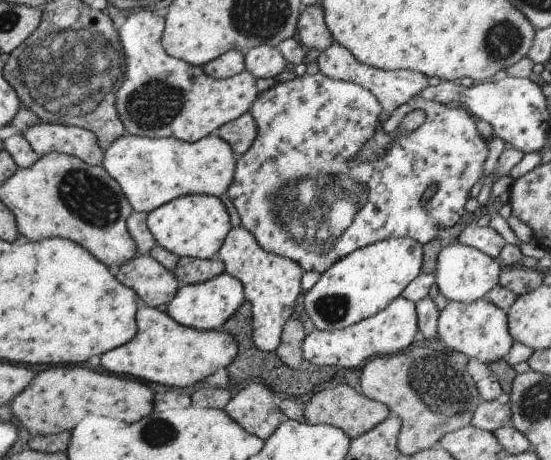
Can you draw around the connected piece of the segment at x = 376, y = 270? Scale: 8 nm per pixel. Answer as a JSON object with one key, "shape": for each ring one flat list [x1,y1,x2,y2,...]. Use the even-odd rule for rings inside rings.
{"shape":[[388,238,351,251,321,273,316,284,304,295,303,309,317,330,339,330,382,311,418,274,422,273,423,249,412,238]]}

